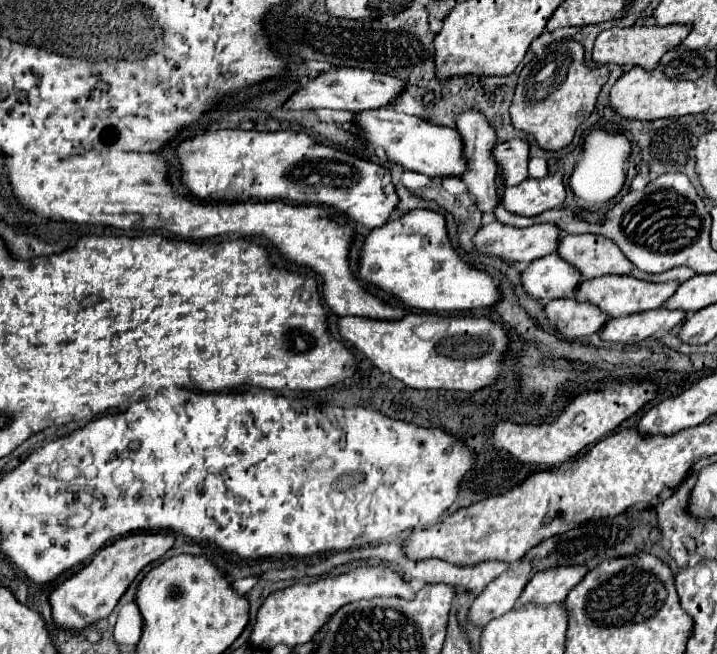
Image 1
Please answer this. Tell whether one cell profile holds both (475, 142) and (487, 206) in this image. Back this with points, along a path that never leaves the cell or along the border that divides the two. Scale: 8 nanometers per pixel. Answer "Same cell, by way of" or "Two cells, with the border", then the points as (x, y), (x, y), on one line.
Same cell, by way of (480, 152), (485, 198)

